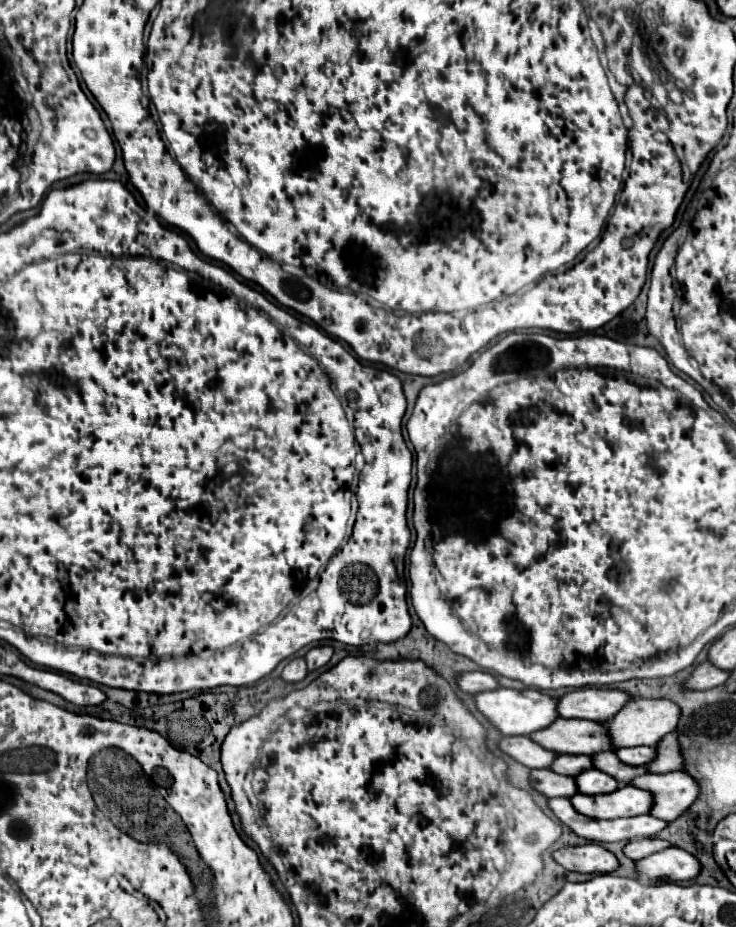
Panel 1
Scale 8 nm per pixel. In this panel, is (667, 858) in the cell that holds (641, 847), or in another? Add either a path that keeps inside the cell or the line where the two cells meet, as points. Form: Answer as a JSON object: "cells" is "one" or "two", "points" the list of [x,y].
{"cells":"two","points":[[636,861],[638,859],[643,859],[645,856],[648,856],[649,854],[655,853],[657,850],[667,849],[671,846]]}

